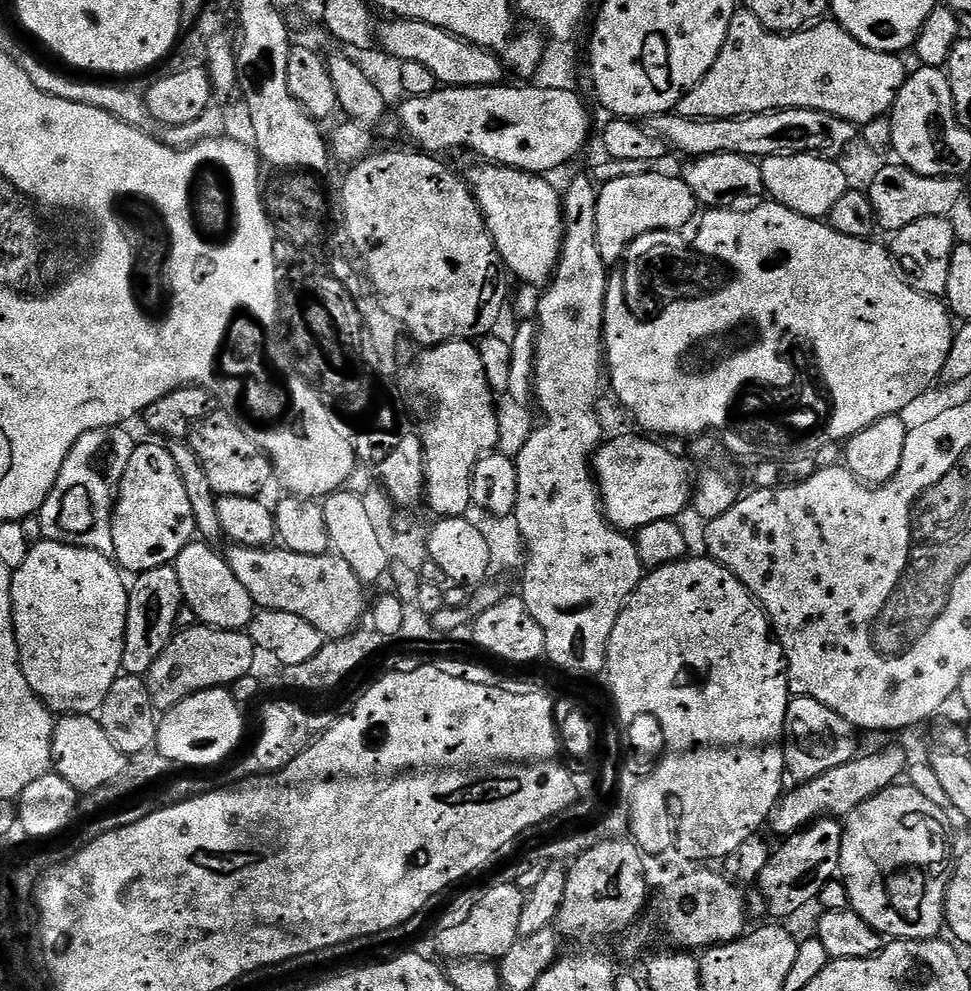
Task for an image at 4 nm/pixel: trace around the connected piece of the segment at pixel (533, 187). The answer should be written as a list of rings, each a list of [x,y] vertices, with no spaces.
[[[476,162],[466,172],[468,186],[480,204],[488,232],[504,259],[505,269],[528,284],[547,285],[564,245],[564,205],[551,179],[535,172],[508,168],[505,164]]]

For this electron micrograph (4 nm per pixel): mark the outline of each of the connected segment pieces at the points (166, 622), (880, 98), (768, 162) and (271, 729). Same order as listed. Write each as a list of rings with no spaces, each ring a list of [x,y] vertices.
[[[175,567],[155,568],[139,573],[131,581],[128,589],[128,613],[126,614],[126,634],[121,669],[129,676],[147,677],[148,672],[158,662],[162,650],[178,631],[180,608],[185,607],[182,586],[178,586]]]
[[[743,6],[737,7],[734,18],[730,22],[728,37],[718,54],[718,58],[714,62],[714,66],[710,66],[707,74],[688,91],[686,96],[681,96],[678,105],[679,115],[695,116],[701,120],[713,120],[714,118],[734,118],[735,116],[753,116],[754,114],[762,114],[763,112],[777,112],[779,108],[805,108],[806,110],[822,110],[826,114],[834,114],[838,118],[842,118],[846,122],[857,126],[873,122],[879,116],[889,115],[892,108],[896,105],[896,99],[902,90],[904,81],[910,75],[909,69],[904,69],[904,64],[900,61],[903,59],[891,52],[879,52],[878,50],[870,50],[870,46],[862,46],[862,42],[858,42],[838,23],[824,23],[817,22],[809,27],[801,28],[798,32],[789,32],[787,34],[769,32],[768,29],[762,26],[762,22],[758,22],[758,18],[754,18],[754,14],[750,14],[750,10],[746,10]]]
[[[807,152],[766,156],[759,161],[765,193],[775,203],[786,206],[811,220],[824,220],[834,210],[834,205],[842,194],[850,191],[846,175],[835,159],[813,156]]]
[[[268,704],[264,708],[264,713],[260,716],[260,737],[256,740],[256,745],[249,750],[248,756],[240,760],[232,768],[233,781],[250,780],[257,776],[275,776],[298,754],[315,744],[334,723],[333,717],[328,717],[324,712],[311,712],[308,708],[296,708],[292,704]]]

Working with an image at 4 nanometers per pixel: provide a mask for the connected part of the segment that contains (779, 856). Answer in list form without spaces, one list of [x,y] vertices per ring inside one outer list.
[[[821,818],[793,832],[781,843],[784,844],[781,848],[777,847],[773,851],[758,881],[760,896],[772,915],[769,917],[792,916],[819,897],[820,887],[834,879],[840,871],[843,833],[844,826],[839,819]]]

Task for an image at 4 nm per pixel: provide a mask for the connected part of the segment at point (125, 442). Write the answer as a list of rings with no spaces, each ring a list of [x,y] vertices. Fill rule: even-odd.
[[[117,426],[115,428],[103,428],[102,430],[90,430],[86,434],[82,434],[82,438],[78,438],[78,442],[74,442],[74,446],[70,450],[70,454],[66,458],[66,462],[62,462],[62,470],[58,474],[58,478],[54,482],[54,486],[50,490],[50,494],[46,498],[46,502],[40,507],[38,513],[38,521],[40,520],[39,535],[46,540],[53,540],[54,542],[62,542],[70,546],[78,546],[86,550],[94,550],[100,552],[103,556],[115,557],[114,550],[114,530],[112,529],[112,512],[116,508],[116,491],[120,488],[122,482],[122,474],[126,474],[126,466],[130,466],[130,454],[134,454],[137,441],[134,436],[127,432],[124,426]]]

